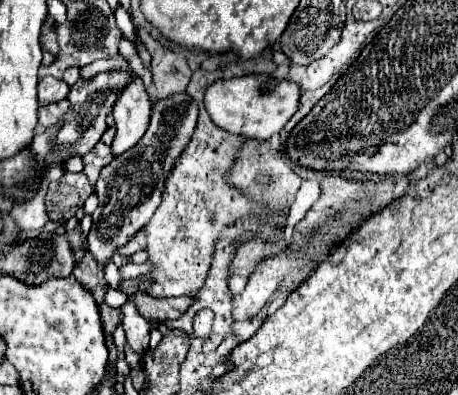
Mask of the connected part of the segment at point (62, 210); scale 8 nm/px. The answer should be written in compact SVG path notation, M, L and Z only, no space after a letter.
M84 172L62 174L58 182L50 182L48 186L46 212L50 214L50 220L58 222L72 218L78 212L78 208L82 208L90 194L92 186Z

